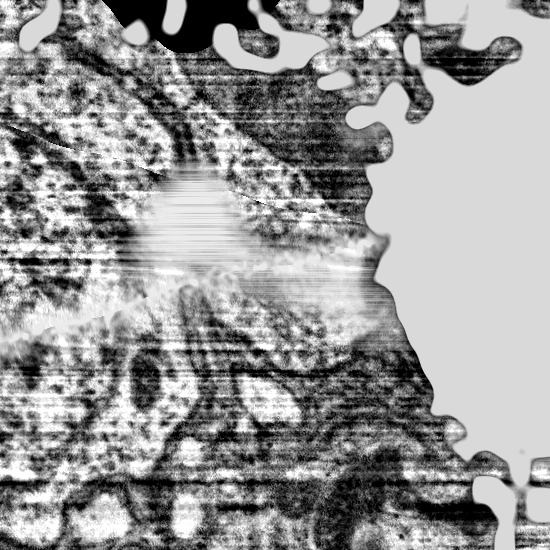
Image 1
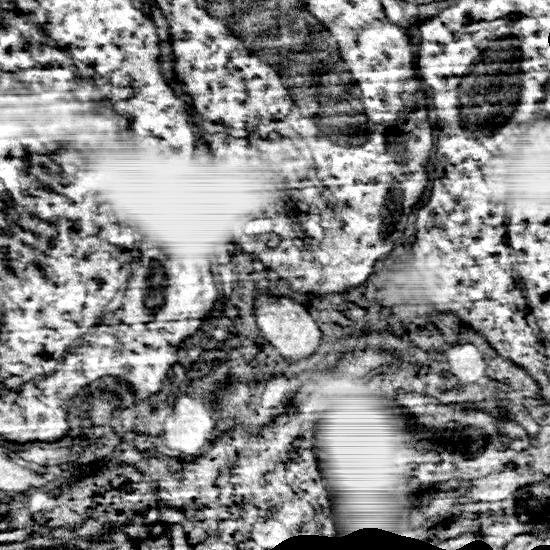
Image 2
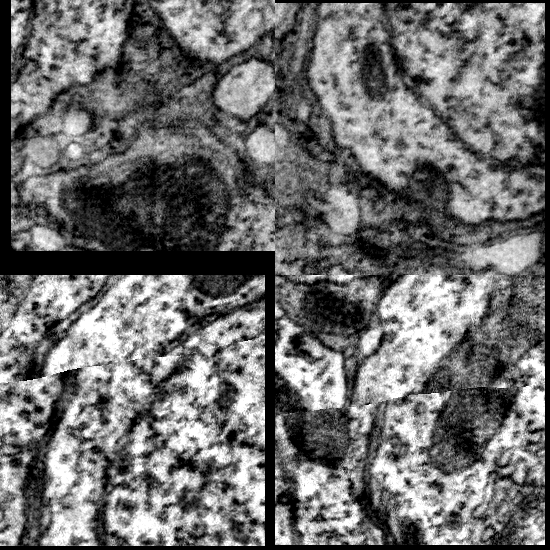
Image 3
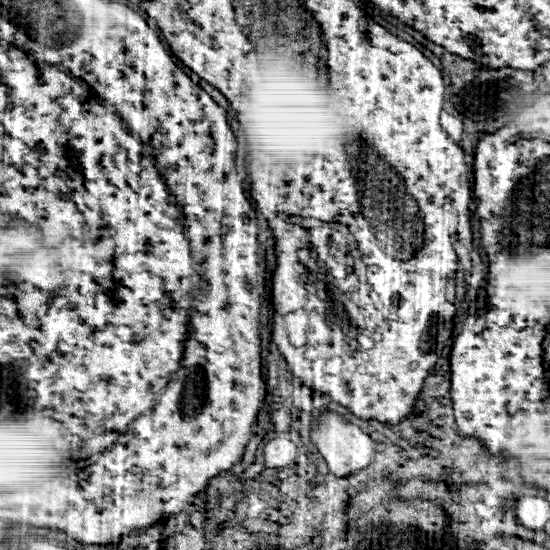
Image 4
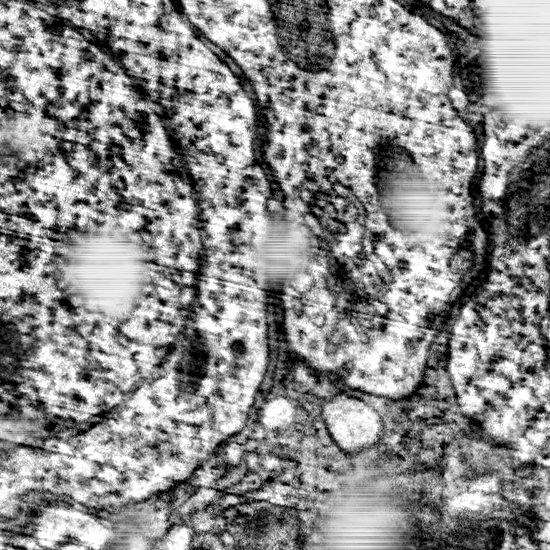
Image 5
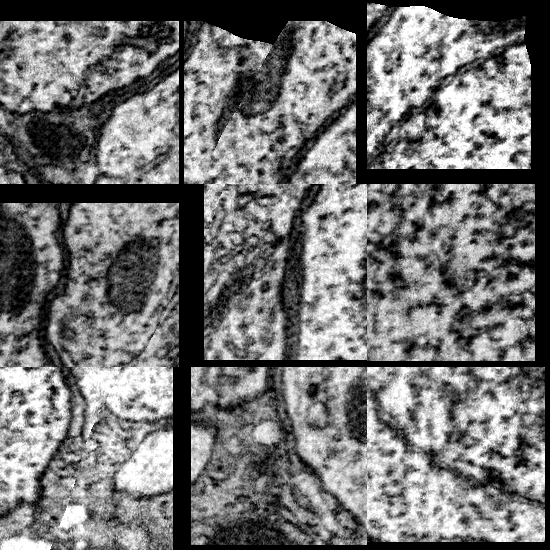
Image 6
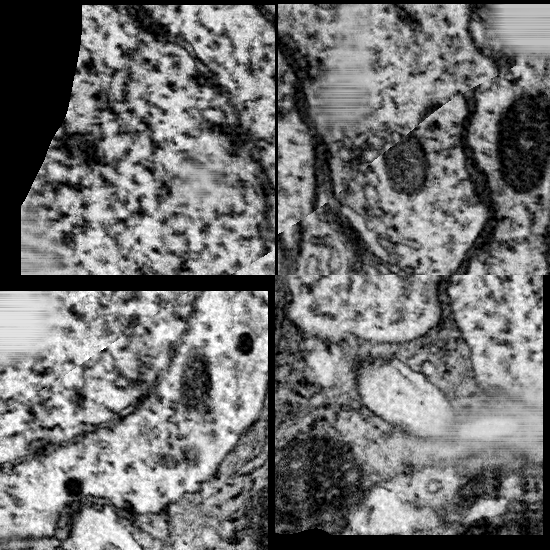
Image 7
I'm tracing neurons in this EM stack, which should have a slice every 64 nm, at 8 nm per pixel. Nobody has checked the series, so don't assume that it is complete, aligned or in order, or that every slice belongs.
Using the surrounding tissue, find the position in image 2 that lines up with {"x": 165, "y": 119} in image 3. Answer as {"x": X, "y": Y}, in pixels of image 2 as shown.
{"x": 377, "y": 370}

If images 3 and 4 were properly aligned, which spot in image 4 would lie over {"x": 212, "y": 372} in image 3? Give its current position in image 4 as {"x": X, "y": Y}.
{"x": 91, "y": 133}

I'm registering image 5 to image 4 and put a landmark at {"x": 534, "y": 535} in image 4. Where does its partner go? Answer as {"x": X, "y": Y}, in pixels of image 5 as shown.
{"x": 534, "y": 504}

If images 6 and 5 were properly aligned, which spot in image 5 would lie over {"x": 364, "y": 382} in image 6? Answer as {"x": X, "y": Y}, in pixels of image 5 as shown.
{"x": 186, "y": 350}

